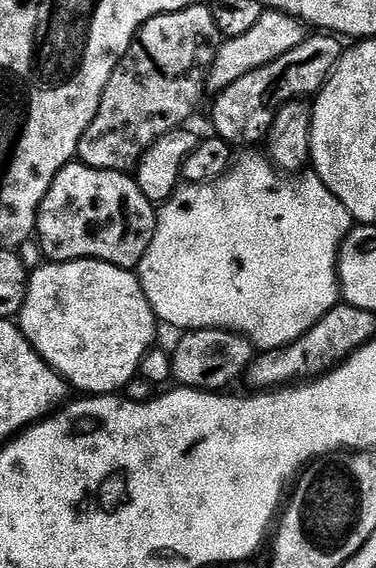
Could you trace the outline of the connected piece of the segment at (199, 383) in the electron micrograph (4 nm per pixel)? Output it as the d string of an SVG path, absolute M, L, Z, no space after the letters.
M193 329L185 332L177 343L172 354L172 376L177 386L186 389L202 389L205 391L224 391L231 381L245 376L248 366L252 364L254 346L251 341L241 337L239 333L229 333L227 329Z

